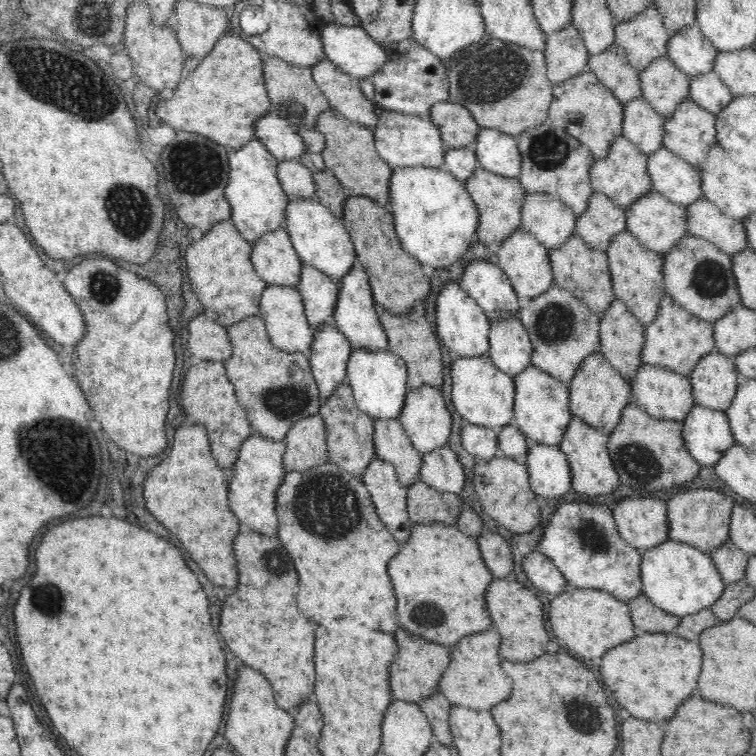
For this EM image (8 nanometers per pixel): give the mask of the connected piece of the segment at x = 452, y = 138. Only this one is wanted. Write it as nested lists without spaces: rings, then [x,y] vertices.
[[[450,100],[436,102],[430,108],[429,118],[438,126],[446,148],[460,149],[475,143],[480,127],[465,106]]]

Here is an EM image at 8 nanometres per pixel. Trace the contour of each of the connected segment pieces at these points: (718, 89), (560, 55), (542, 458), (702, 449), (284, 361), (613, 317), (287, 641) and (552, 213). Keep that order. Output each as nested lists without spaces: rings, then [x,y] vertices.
[[[714,70],[699,73],[696,76],[690,75],[688,80],[690,81],[690,100],[713,115],[730,104],[730,100],[734,97]]]
[[[572,25],[546,34],[543,56],[546,57],[547,77],[554,86],[590,71],[587,66],[588,49],[580,31]]]
[[[531,443],[525,462],[531,489],[544,498],[560,499],[572,488],[571,470],[559,447]]]
[[[698,404],[690,409],[682,421],[682,440],[689,454],[700,466],[712,467],[723,456],[722,452],[726,452],[726,448],[736,443],[730,431],[730,419],[727,418],[726,413]]]
[[[260,316],[247,317],[244,321],[227,326],[227,336],[232,355],[224,360],[224,368],[256,434],[274,441],[284,441],[292,424],[319,414],[322,398],[309,368],[308,355],[286,353],[275,348]]]
[[[618,298],[600,315],[599,322],[601,339],[599,353],[623,376],[630,380],[638,372],[642,360],[643,345],[645,344],[645,326],[632,315],[628,307]]]
[[[241,529],[232,548],[238,560],[240,584],[256,586],[254,590],[248,588],[246,594],[250,598],[246,600],[226,598],[220,616],[220,632],[232,654],[270,680],[278,706],[292,714],[296,706],[304,702],[302,698],[310,698],[314,692],[314,630],[308,620],[302,620],[296,606],[298,574],[294,568],[278,570],[278,566],[288,566],[288,552],[276,537]]]
[[[526,192],[522,200],[522,228],[530,231],[547,249],[560,248],[575,232],[577,215],[558,197],[546,192]]]

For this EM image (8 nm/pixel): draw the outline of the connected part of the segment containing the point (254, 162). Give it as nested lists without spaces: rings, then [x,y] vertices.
[[[252,139],[239,149],[228,149],[228,164],[230,167],[228,184],[224,188],[224,197],[228,199],[231,208],[230,220],[240,231],[240,234],[254,243],[264,232],[284,228],[283,217],[286,216],[286,204],[289,196],[282,189],[278,180],[278,162],[259,142]]]

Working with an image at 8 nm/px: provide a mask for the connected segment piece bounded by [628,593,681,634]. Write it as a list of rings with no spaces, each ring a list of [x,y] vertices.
[[[642,593],[635,600],[628,601],[630,616],[638,633],[673,633],[680,624],[680,618],[666,613],[650,603]]]

